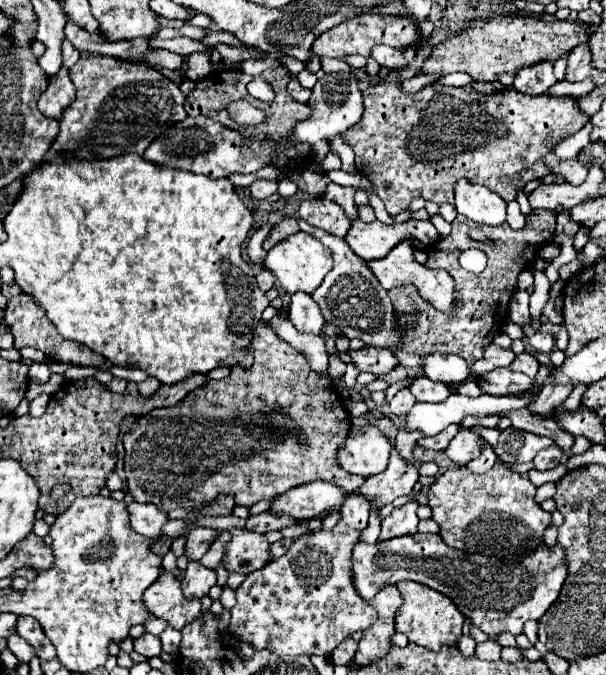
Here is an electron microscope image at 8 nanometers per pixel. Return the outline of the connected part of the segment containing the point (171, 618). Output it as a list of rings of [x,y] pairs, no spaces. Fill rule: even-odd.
[[[161,569],[159,579],[145,591],[143,603],[155,617],[165,619],[175,629],[183,629],[201,615],[201,601],[185,601],[181,579],[167,569]]]

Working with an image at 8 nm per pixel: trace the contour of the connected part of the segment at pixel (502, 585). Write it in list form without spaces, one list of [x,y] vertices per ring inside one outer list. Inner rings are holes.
[[[405,535],[375,545],[359,541],[353,547],[353,585],[363,601],[371,601],[373,595],[387,583],[403,579],[419,581],[447,597],[459,607],[459,611],[471,619],[489,639],[497,639],[501,633],[519,635],[529,619],[541,619],[549,605],[557,599],[567,575],[565,553],[559,545],[553,551],[543,545],[529,557],[499,559],[469,555],[453,549],[441,541],[439,535]]]

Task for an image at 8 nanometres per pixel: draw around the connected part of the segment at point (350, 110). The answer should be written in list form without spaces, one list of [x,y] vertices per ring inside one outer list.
[[[329,73],[317,79],[317,85],[313,87],[311,99],[309,99],[311,115],[305,121],[299,121],[293,129],[293,137],[289,137],[287,147],[297,147],[299,143],[311,145],[311,159],[321,163],[329,149],[329,141],[337,135],[343,135],[349,127],[353,127],[361,115],[363,115],[363,97],[359,89],[359,81],[353,73]]]

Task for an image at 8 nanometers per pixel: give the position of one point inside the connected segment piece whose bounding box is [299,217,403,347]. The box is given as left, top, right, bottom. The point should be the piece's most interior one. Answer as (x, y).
(350, 296)

